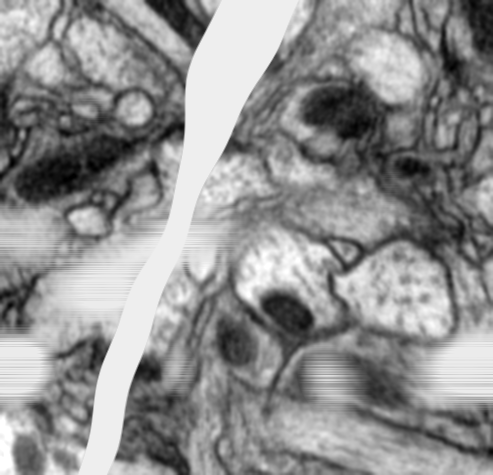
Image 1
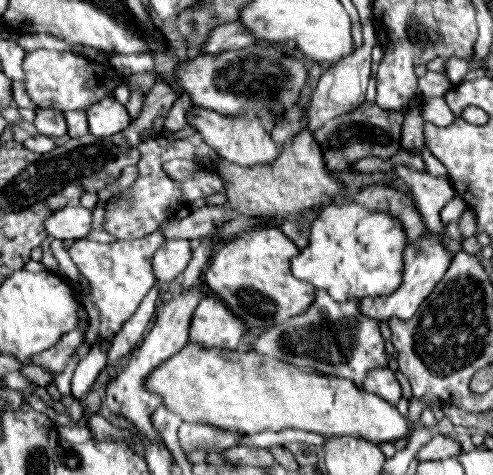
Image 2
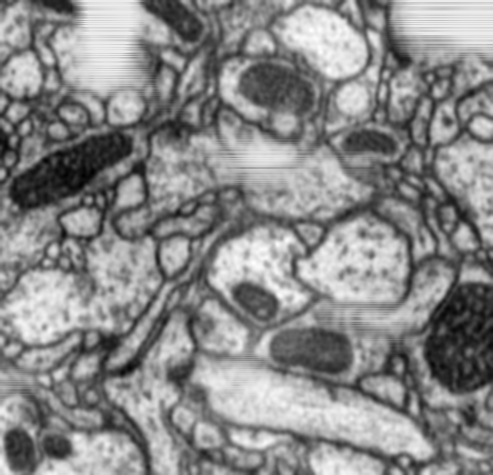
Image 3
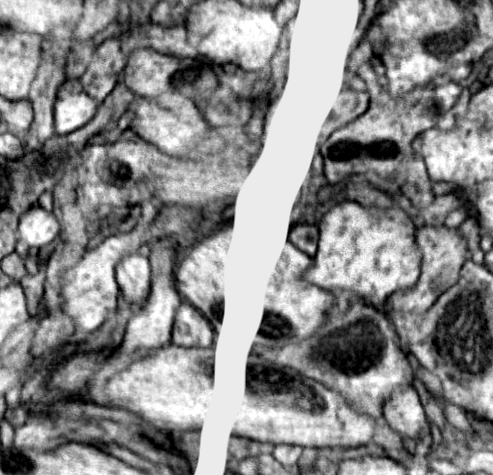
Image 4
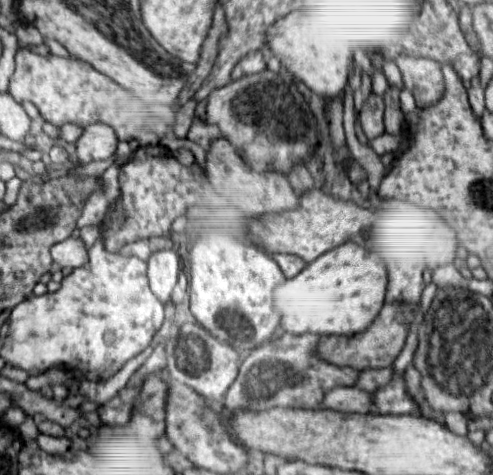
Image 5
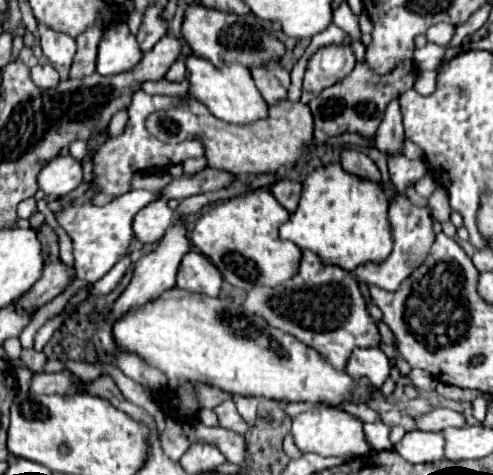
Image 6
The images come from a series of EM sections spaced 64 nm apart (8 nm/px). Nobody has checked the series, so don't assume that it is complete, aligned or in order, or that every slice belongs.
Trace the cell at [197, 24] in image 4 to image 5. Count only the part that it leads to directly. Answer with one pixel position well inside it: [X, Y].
[323, 51]

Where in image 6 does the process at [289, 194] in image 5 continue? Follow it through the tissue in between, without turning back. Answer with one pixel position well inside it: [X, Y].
[232, 95]

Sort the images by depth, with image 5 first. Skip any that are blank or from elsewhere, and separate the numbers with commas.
5, 1, 3, 2, 6, 4

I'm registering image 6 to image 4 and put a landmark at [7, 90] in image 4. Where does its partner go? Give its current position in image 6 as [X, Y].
[53, 20]

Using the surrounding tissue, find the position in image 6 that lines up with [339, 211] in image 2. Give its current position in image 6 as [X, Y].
[329, 177]

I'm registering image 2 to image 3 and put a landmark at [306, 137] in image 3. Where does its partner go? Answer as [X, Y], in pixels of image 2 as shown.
[292, 132]

